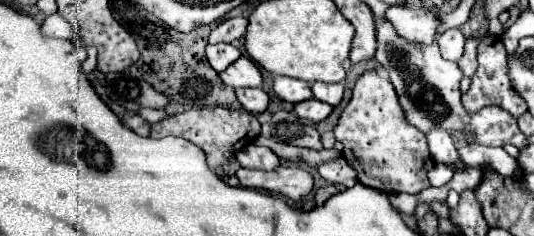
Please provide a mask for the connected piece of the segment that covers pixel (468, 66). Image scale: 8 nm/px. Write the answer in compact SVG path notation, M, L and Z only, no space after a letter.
M480 35L476 40L468 40L462 58L456 62L458 68L462 70L462 74L468 76L468 78L472 78L474 72L476 72L476 66L478 66L478 62L476 62L476 46L478 46L478 40L482 40L482 38L484 38L484 35Z

